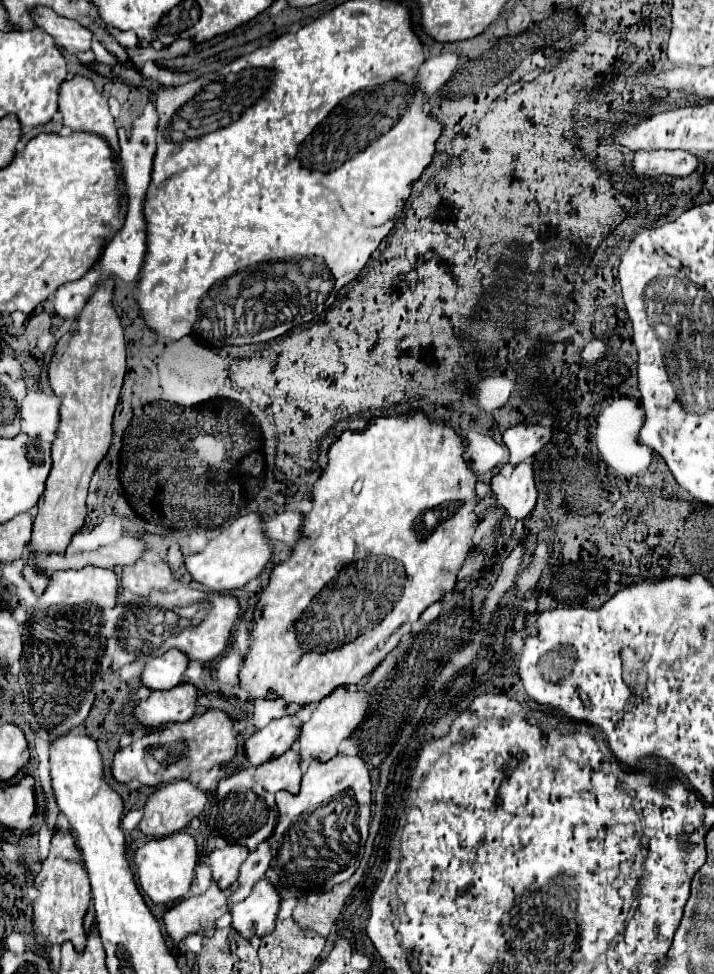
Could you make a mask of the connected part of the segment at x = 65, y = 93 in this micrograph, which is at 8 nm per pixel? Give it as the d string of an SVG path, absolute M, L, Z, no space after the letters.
M74 76L72 80L64 82L60 88L60 112L64 116L64 126L72 132L92 132L112 146L116 164L120 164L118 152L118 136L114 118L110 114L108 98L98 94L94 84L84 76Z

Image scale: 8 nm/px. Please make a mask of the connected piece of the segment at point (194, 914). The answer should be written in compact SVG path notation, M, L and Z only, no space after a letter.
M212 884L204 894L190 896L168 908L162 916L162 922L172 944L178 946L190 934L210 938L216 930L214 922L228 912L228 894L228 890L220 890L216 884Z

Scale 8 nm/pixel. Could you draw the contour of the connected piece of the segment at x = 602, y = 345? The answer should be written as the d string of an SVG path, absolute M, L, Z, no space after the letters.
M602 338L590 340L588 344L584 344L584 348L582 348L582 352L580 352L584 364L596 364L596 362L604 360L606 354L608 354L608 344L606 344Z

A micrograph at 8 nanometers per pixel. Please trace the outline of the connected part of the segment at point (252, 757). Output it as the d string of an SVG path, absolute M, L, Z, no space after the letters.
M286 714L278 720L272 720L266 728L252 734L244 740L244 756L250 764L258 766L266 760L280 756L282 752L290 750L300 734L300 728L292 726L292 718Z

